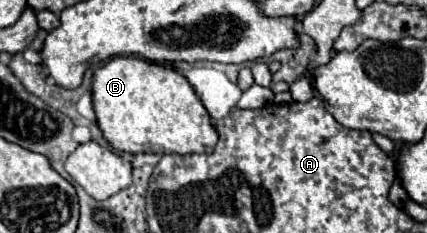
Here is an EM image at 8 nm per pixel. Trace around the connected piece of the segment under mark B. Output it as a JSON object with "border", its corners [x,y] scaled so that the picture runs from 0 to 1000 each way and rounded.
{"border":[[[267,245],[220,305],[215,433],[244,597],[295,657],[496,657],[511,562],[468,416],[412,296],[323,245]]]}

